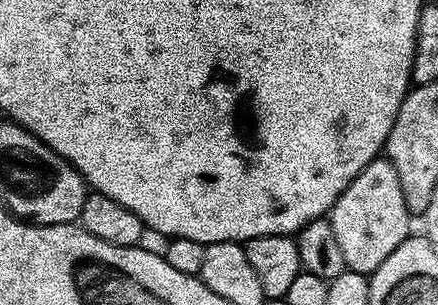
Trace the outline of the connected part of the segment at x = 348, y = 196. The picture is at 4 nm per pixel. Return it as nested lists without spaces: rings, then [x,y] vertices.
[[[375,159],[368,163],[368,167],[364,167],[364,171],[360,171],[360,175],[356,175],[356,179],[352,179],[352,183],[348,183],[348,187],[336,199],[336,203],[330,208],[328,219],[332,223],[332,232],[340,243],[340,252],[344,255],[347,270],[367,275],[375,273],[380,263],[384,263],[384,259],[388,259],[388,255],[392,255],[392,251],[396,251],[396,247],[400,247],[400,243],[412,233],[412,215],[404,203],[404,191],[400,191],[396,167],[392,167],[392,163],[385,159]]]

